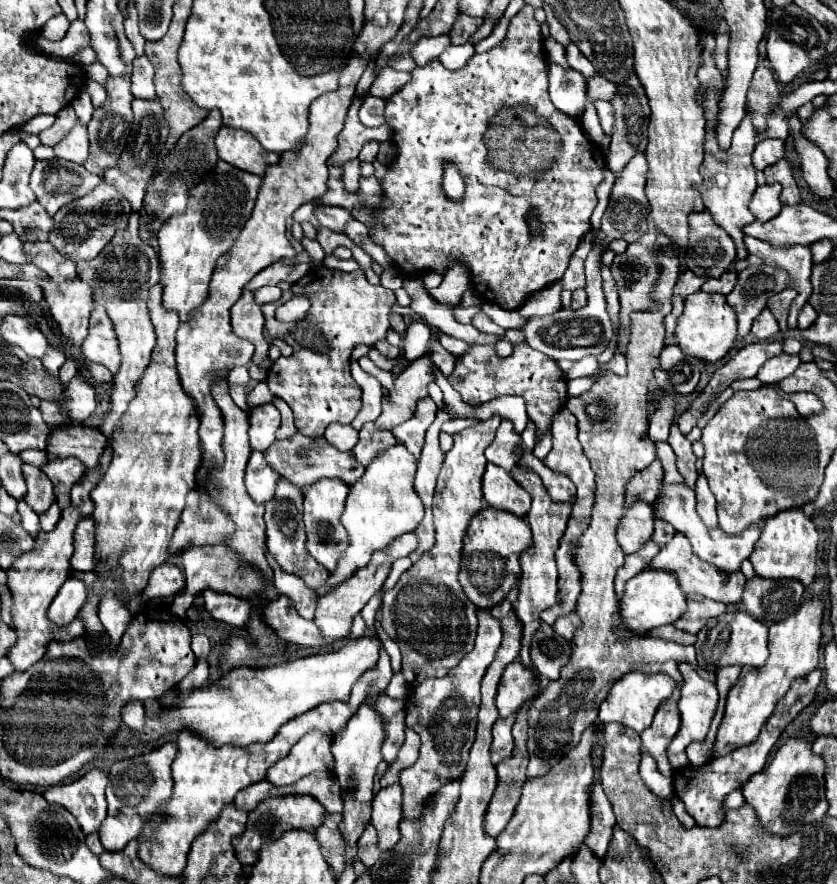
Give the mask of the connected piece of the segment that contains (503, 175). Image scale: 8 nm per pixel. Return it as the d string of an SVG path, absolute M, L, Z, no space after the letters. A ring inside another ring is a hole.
M523 6L519 14L513 16L505 40L487 54L471 56L465 68L451 72L439 60L431 60L423 68L417 66L411 72L411 82L387 98L384 115L387 124L395 130L393 144L397 154L389 166L387 176L381 180L385 208L377 216L383 226L371 230L373 242L385 248L401 274L415 274L425 270L445 272L449 260L461 260L469 268L473 286L479 296L485 302L499 304L505 310L515 310L531 292L537 292L563 276L579 240L591 230L589 218L597 206L595 190L603 182L605 168L603 150L591 144L591 140L581 132L579 120L561 112L559 128L555 128L559 130L559 150L555 152L555 158L543 166L543 170L515 174L515 170L499 170L499 166L487 158L487 144L483 142L483 134L487 130L489 118L495 116L497 110L525 104L547 120L555 112L555 106L547 94L547 56L543 52L539 22L535 20L533 12L533 6ZM443 162L455 162L465 178L467 190L463 202L459 204L449 202L441 190ZM531 208L537 210L541 222L539 236L531 236L527 228L527 214Z

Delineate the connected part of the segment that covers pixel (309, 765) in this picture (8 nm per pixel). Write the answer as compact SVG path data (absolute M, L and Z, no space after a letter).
M309 730L285 758L281 758L275 766L271 766L271 770L267 770L265 778L275 786L285 786L301 780L309 772L331 770L333 754L329 748L331 738L319 734L319 730Z

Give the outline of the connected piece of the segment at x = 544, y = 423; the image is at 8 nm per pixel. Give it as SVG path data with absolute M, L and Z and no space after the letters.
M473 344L469 350L457 358L453 380L457 380L457 392L461 398L471 404L479 406L483 402L495 400L499 396L521 396L527 402L527 416L535 424L535 436L541 440L545 434L551 432L553 416L563 408L569 394L565 394L565 376L557 362L531 350L527 344L515 344L513 354L507 358L495 356L495 344Z

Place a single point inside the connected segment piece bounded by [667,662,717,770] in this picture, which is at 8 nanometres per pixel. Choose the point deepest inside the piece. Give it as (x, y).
(698, 701)

